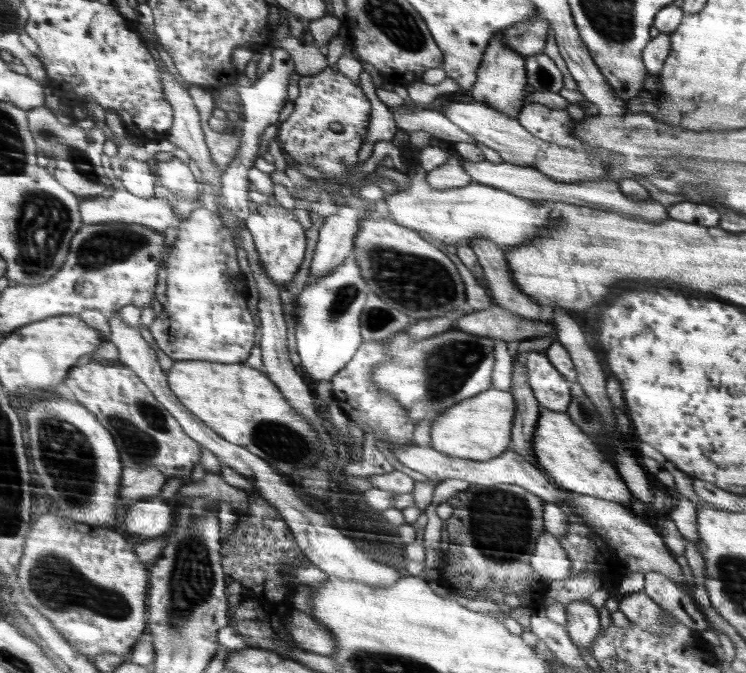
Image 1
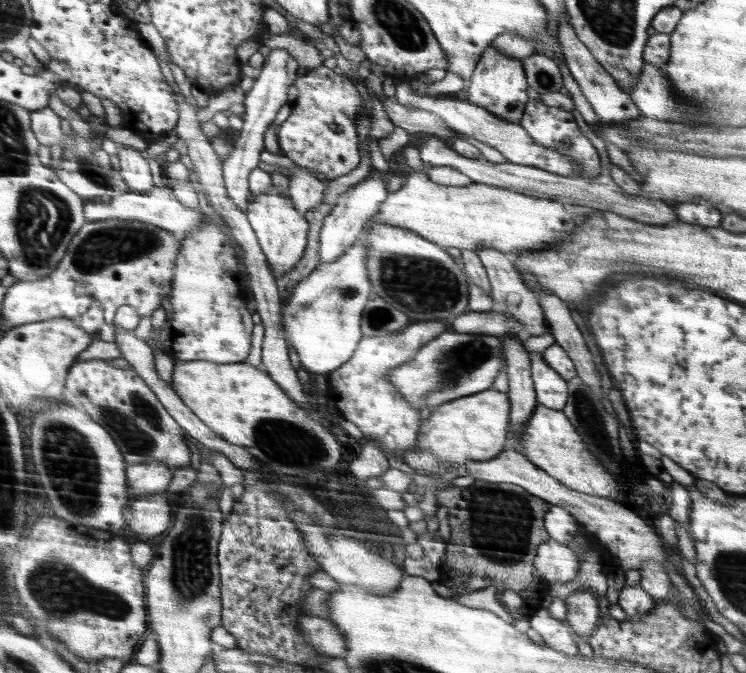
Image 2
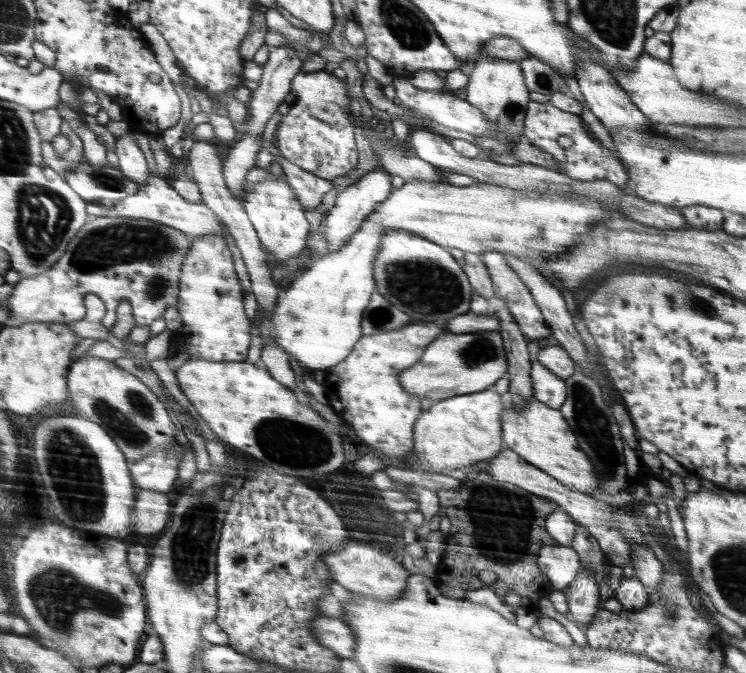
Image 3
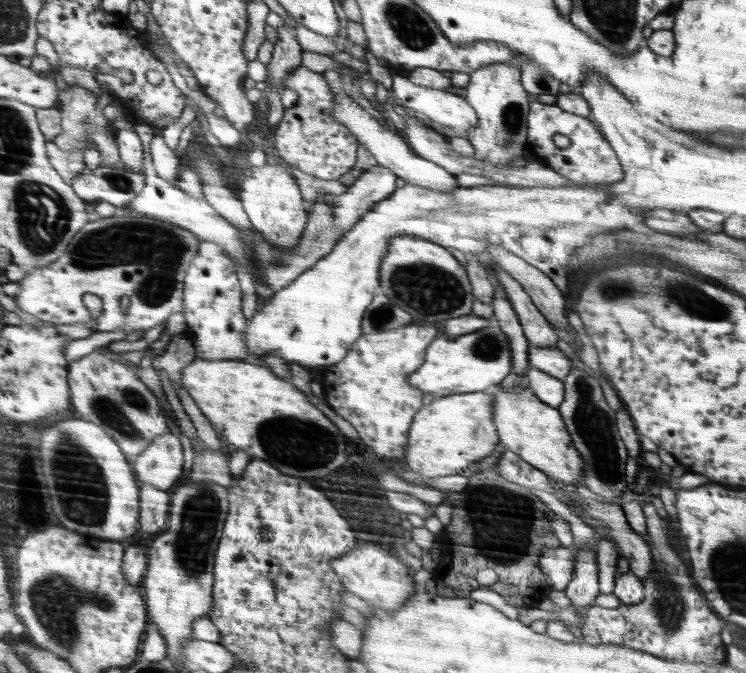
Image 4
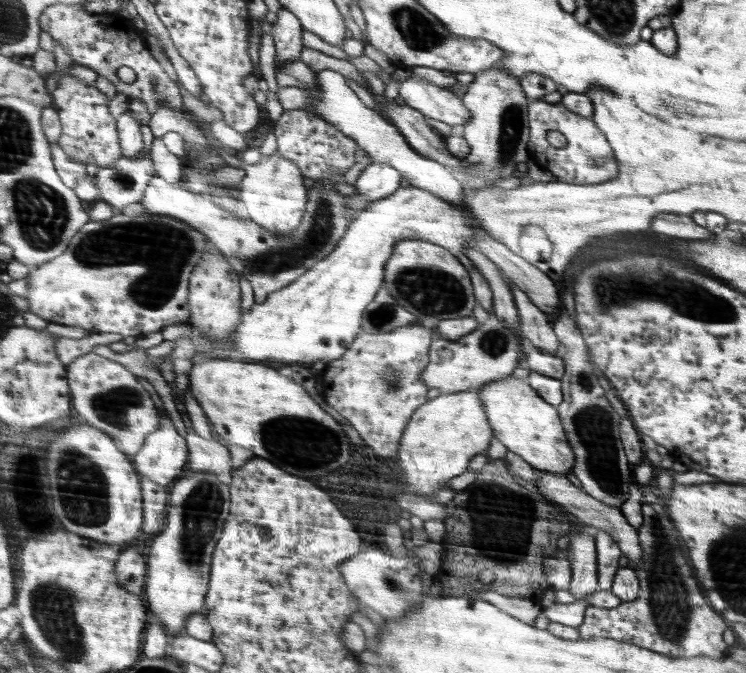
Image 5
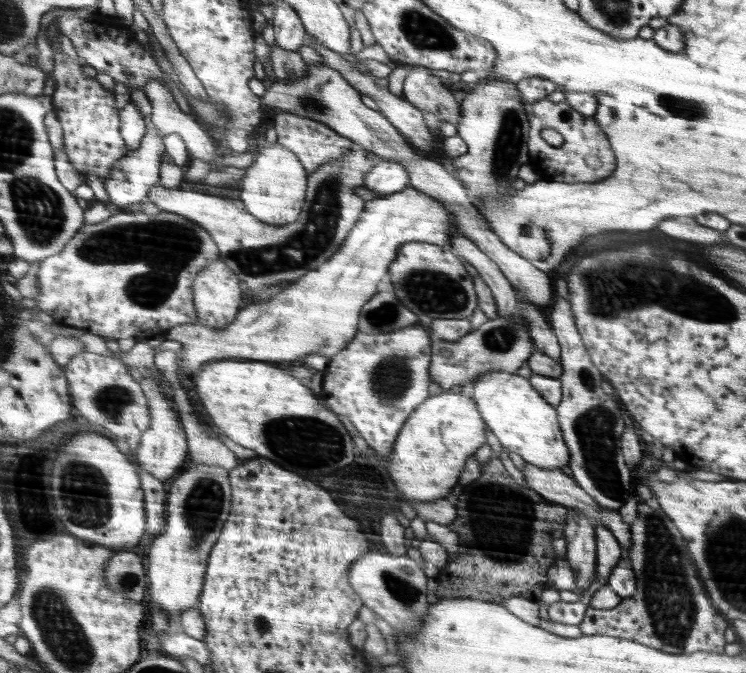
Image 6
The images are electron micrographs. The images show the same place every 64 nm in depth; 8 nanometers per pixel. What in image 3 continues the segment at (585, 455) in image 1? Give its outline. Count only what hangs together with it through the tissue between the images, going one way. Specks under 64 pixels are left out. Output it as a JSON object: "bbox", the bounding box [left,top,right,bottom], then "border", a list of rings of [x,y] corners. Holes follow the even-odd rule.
{"bbox":[501,396,597,494],"border":[[[503,396],[501,432],[503,448],[517,452],[525,462],[543,470],[545,474],[561,482],[565,488],[571,488],[573,492],[581,494],[585,490],[597,490],[597,476],[593,472],[593,466],[587,460],[587,456],[579,450],[577,440],[565,424],[559,410],[535,400],[533,396],[523,406],[515,406],[507,400],[507,396]]]}

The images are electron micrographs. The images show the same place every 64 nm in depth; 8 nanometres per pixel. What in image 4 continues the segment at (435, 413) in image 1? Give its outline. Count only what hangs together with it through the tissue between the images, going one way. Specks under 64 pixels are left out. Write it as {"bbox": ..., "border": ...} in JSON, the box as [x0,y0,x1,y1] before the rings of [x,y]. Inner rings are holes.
{"bbox":[411,316,513,398],"border":[[[491,316],[489,326],[483,330],[459,338],[441,336],[435,340],[435,344],[431,344],[427,350],[427,364],[423,364],[423,368],[411,376],[411,384],[435,394],[437,398],[463,392],[489,392],[495,384],[501,384],[511,374],[513,358],[511,340],[499,328],[495,316]]]}

